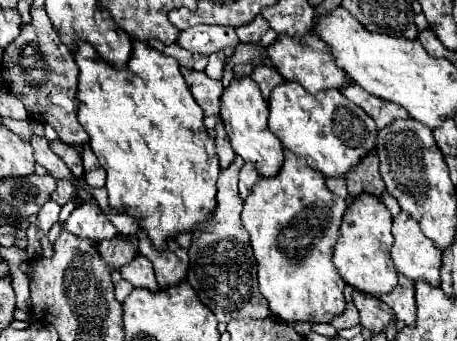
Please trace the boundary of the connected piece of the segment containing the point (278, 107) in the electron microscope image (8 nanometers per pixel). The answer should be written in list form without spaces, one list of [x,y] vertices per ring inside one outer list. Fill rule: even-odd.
[[[282,82],[272,90],[268,108],[268,128],[280,138],[284,148],[302,156],[310,168],[316,168],[324,176],[346,176],[362,156],[376,148],[376,124],[340,90],[310,94],[296,82]]]

